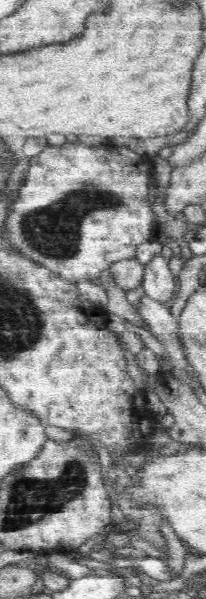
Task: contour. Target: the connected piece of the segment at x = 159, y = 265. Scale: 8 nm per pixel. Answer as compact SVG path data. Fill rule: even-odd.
M159 254L144 265L144 279L142 287L149 299L162 304L169 303L175 288L177 288L177 277L173 276L168 262Z

